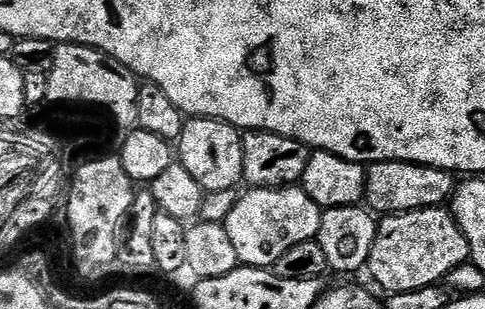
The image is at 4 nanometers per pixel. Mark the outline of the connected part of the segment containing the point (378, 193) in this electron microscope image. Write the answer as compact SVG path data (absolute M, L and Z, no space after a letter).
M375 161L366 171L364 201L378 215L407 213L445 206L453 198L455 188L455 174L448 169L417 165L411 161Z

